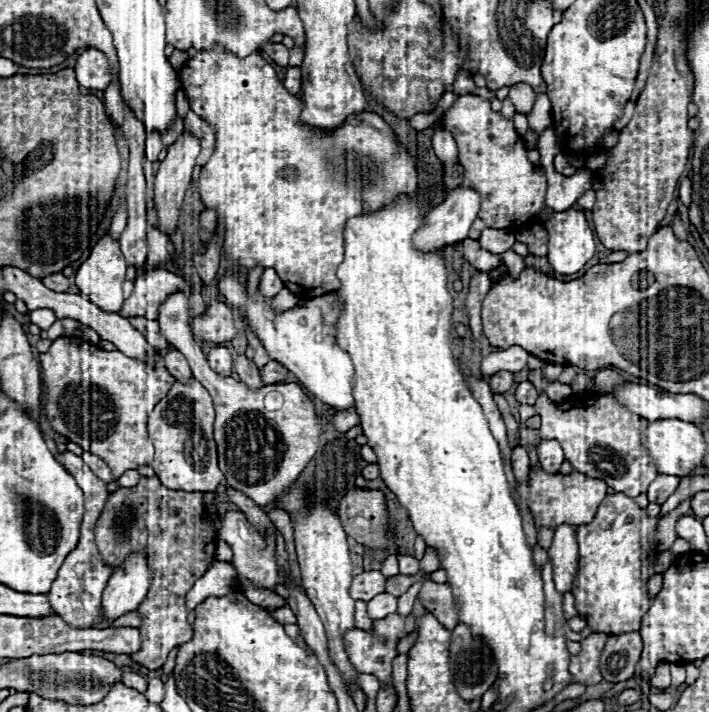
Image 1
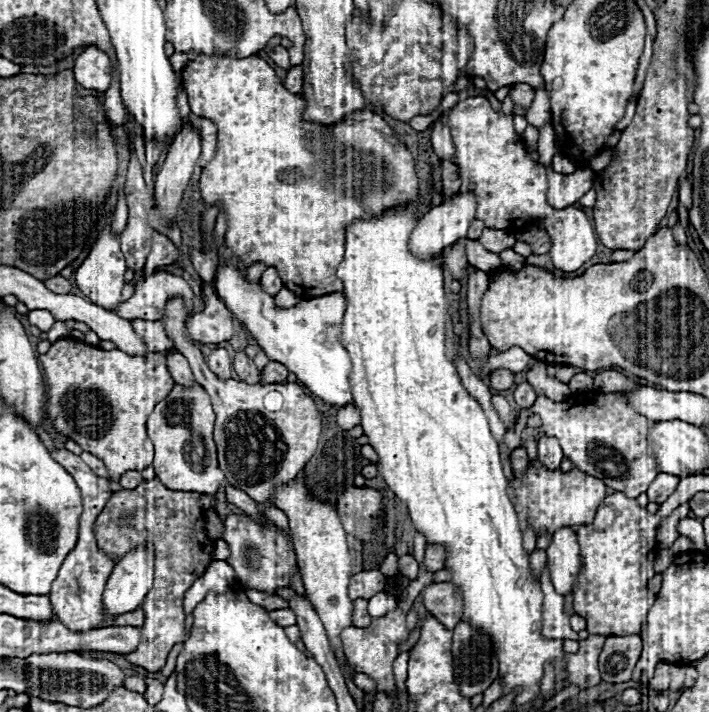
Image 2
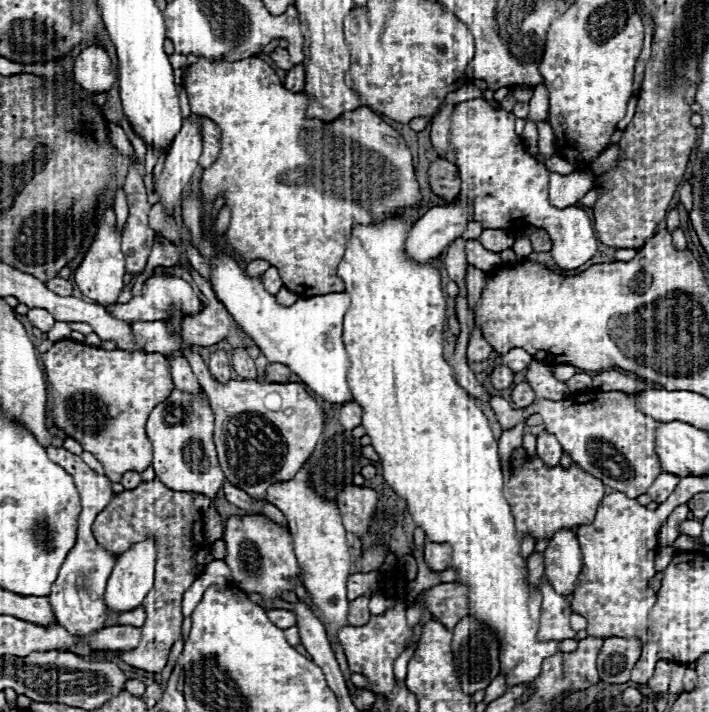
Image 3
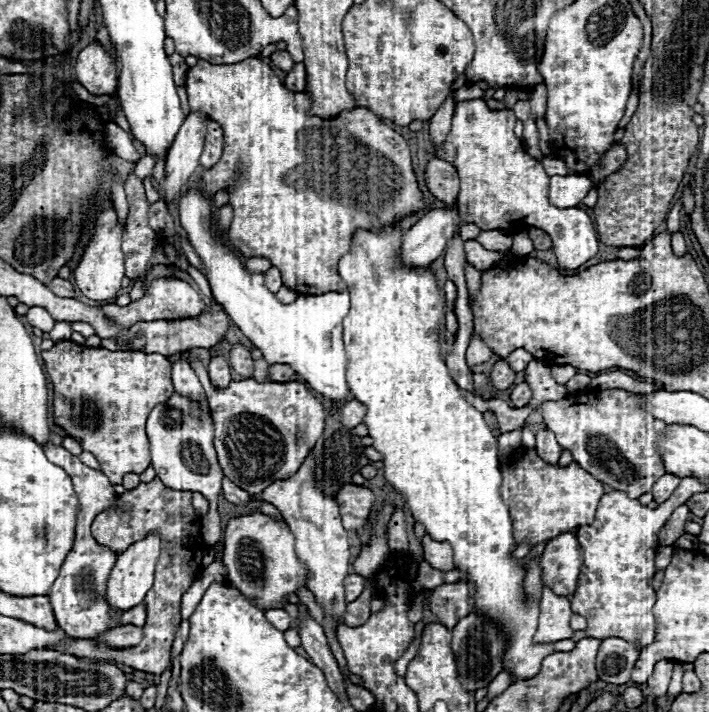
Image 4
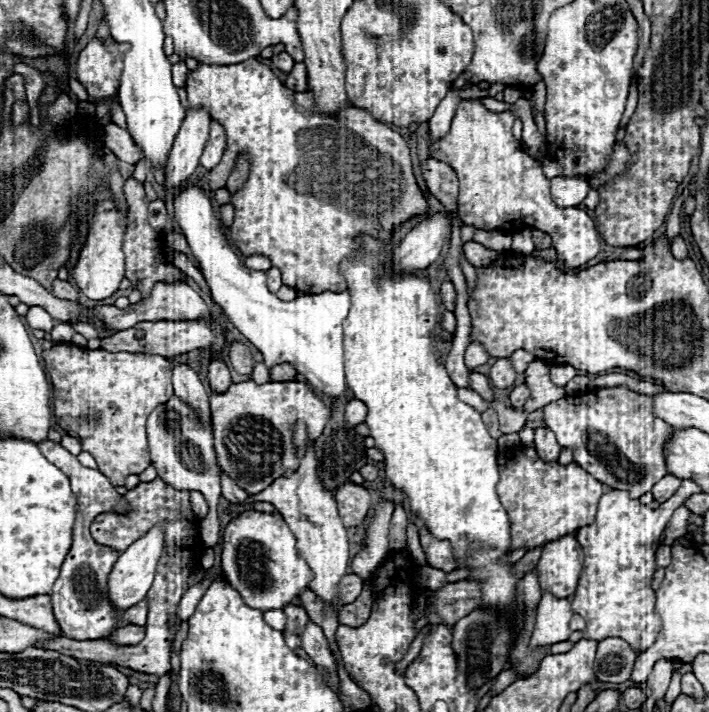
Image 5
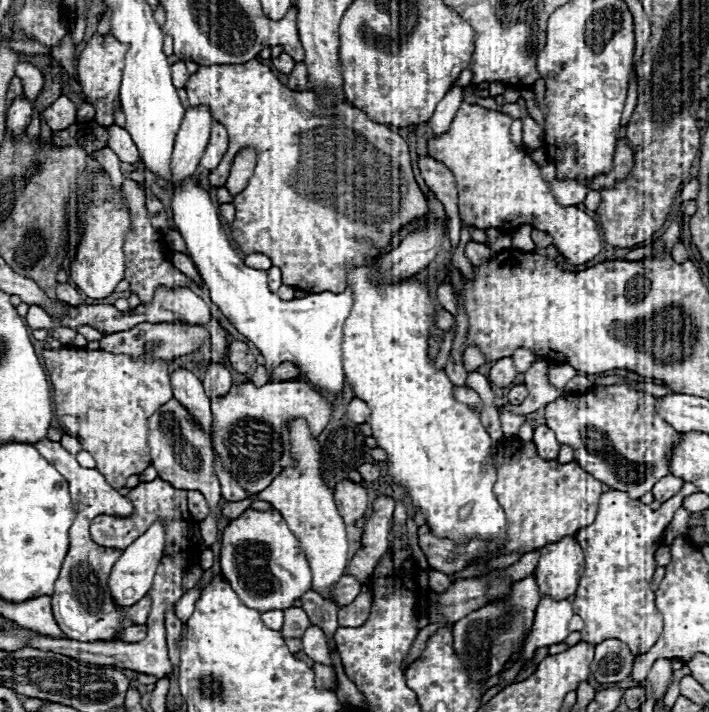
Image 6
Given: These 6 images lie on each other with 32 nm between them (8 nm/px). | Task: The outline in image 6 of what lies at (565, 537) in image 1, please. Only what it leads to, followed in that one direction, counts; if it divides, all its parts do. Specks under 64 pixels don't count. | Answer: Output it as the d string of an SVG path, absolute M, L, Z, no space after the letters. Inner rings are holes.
M566 536L542 548L542 556L536 566L536 582L542 596L548 594L556 600L564 600L576 592L582 572L584 552L574 536Z

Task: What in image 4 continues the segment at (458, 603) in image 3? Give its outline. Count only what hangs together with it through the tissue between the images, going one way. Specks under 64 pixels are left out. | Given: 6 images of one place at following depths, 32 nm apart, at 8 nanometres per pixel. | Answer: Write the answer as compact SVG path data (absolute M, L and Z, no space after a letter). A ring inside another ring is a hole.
M464 582L456 584L442 584L438 588L432 588L428 594L430 610L440 618L440 622L446 628L454 628L456 622L472 610L472 600L468 598L472 594L472 586Z

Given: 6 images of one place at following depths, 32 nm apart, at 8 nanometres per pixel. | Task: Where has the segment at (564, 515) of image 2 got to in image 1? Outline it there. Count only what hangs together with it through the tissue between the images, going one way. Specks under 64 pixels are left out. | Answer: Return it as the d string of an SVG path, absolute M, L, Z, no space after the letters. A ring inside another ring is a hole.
M540 466L530 470L530 480L526 486L518 484L518 492L520 492L522 500L528 504L536 526L548 526L548 528L556 528L564 522L568 522L572 526L592 522L598 504L606 498L606 490L608 490L608 486L604 480L590 478L580 472L572 472L570 476L546 474Z

